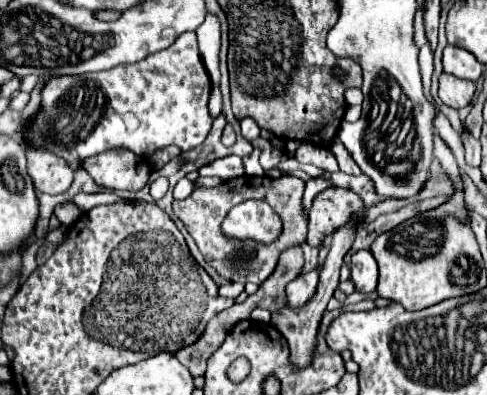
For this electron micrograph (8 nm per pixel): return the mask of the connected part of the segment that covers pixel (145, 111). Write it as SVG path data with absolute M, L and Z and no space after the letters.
M196 33L180 35L174 45L160 53L148 55L144 61L132 65L118 65L108 71L84 73L84 75L64 75L50 77L42 91L42 111L36 115L28 135L28 141L36 147L48 147L58 157L66 159L66 163L76 171L80 169L86 157L108 149L128 149L140 157L152 155L156 149L176 145L182 151L194 149L204 143L206 135L212 127L212 117L208 113L208 97L210 97L210 77L200 59Z

